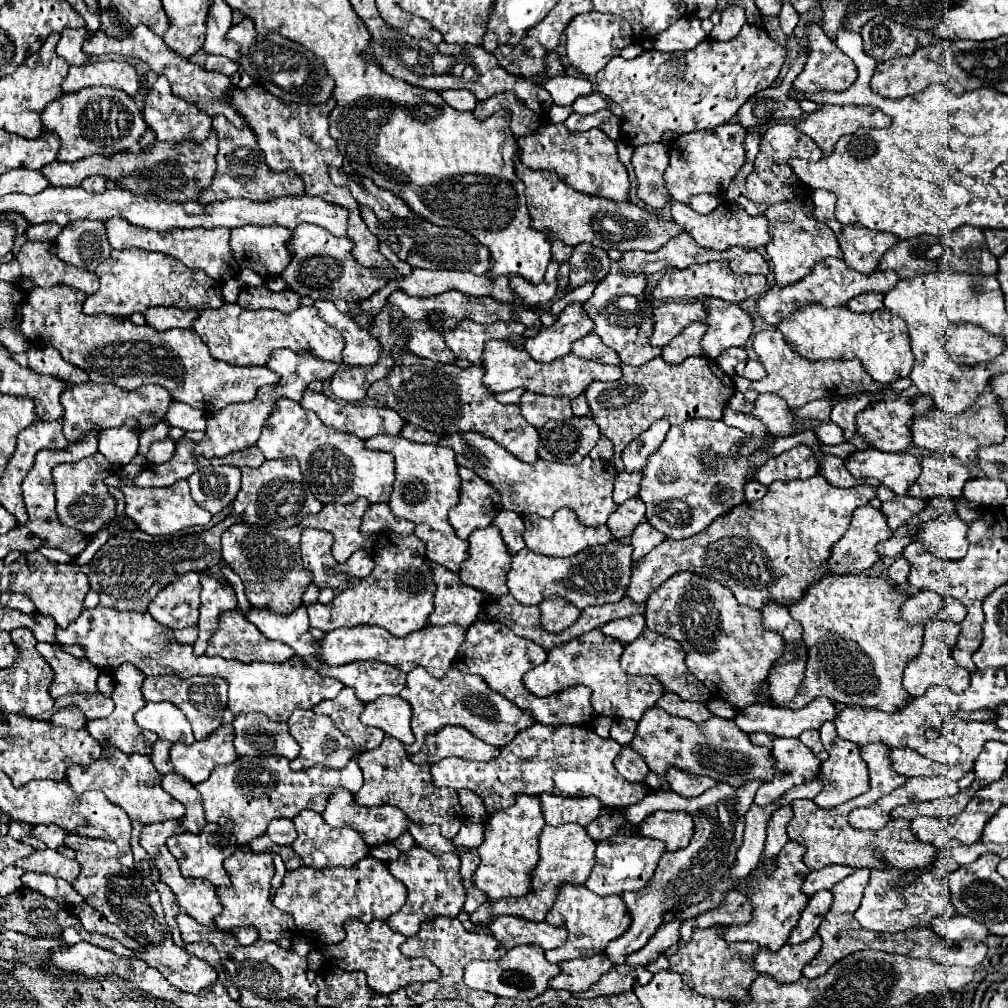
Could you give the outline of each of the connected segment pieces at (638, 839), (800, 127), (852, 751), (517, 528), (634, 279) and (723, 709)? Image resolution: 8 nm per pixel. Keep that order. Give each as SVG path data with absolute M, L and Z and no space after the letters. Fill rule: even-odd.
M615 835L597 843L597 857L587 879L585 887L595 895L621 895L625 891L639 891L645 887L653 875L659 857L665 853L665 847L659 839L647 839L643 835Z
M823 105L797 123L797 131L811 137L823 153L831 153L841 135L855 133L861 127L887 127L891 119L871 105Z
M827 721L819 729L819 733L821 733L823 747L829 753L829 759L821 765L819 779L823 779L823 791L817 795L815 803L823 809L831 809L831 807L837 807L837 805L865 793L869 789L869 773L867 773L867 763L859 755L859 745L855 745L851 741L845 741L845 739L839 739L837 733L835 733L835 723L833 721Z
M501 511L493 519L493 525L501 531L501 537L503 537L509 553L517 553L525 547L525 543L523 543L525 523L523 523L521 517L515 517L511 511Z
M609 273L605 279L601 279L595 287L595 293L591 299L587 299L583 303L585 311L589 313L589 319L595 323L593 333L597 333L601 337L601 341L605 345L609 345L611 349L615 349L615 353L621 357L623 365L643 365L655 357L661 355L661 347L651 347L649 345L649 337L651 337L651 311L653 305L647 301L645 297L645 285L647 279L645 275L615 275ZM621 297L635 297L637 299L637 309L629 311L625 307L621 307Z
M720 697L707 700L706 705L714 716L722 717L725 719L733 720L736 717L736 713L738 713L738 711L734 710L735 707Z

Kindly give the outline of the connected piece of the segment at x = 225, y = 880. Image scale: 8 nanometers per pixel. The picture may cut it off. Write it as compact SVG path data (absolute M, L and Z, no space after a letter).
M207 823L203 827L201 833L181 833L181 835L173 835L171 839L167 839L167 847L171 851L171 855L179 861L181 873L189 879L207 879L211 881L215 887L229 887L229 875L223 867L225 857L233 855L235 851L235 837L231 837L231 833L227 829L221 829L213 823Z

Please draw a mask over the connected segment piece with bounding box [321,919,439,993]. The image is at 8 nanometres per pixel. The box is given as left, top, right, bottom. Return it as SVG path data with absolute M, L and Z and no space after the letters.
M349 919L345 923L345 933L347 937L341 943L325 945L321 953L327 961L345 971L363 971L367 975L367 985L377 993L393 993L409 983L439 979L439 969L429 959L409 959L399 951L399 945L405 941L405 937L391 931L385 921L373 921L365 925L361 921Z

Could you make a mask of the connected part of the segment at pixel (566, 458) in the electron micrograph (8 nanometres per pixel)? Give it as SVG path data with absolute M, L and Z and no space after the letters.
M571 417L547 423L539 429L539 457L557 463L579 463L599 441L597 423L587 417Z

